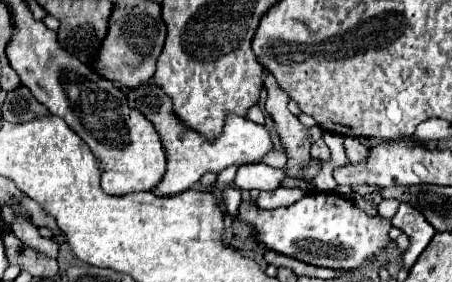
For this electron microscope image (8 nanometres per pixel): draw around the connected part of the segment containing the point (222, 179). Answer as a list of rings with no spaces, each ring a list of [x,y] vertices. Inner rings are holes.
[[[232,166],[222,171],[222,173],[219,173],[217,175],[214,191],[216,191],[216,188],[222,190],[226,185],[230,185],[234,180],[237,169],[238,167]]]

